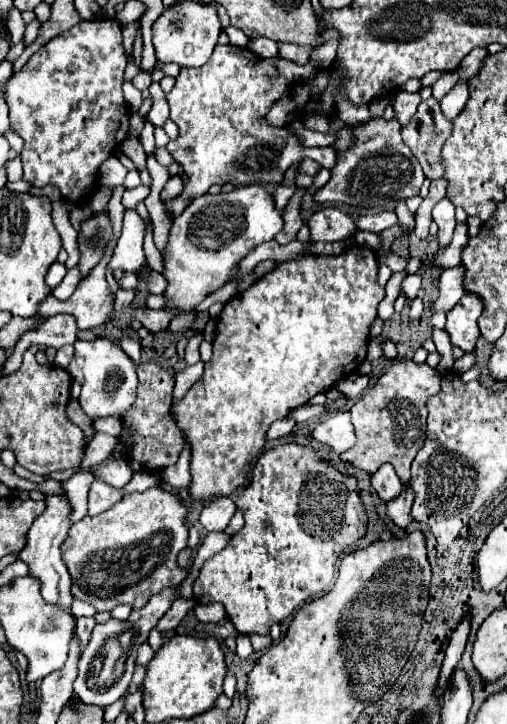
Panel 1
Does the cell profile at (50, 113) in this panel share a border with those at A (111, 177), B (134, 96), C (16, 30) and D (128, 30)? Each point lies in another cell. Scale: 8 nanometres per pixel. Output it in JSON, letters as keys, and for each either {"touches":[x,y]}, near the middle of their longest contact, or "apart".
{"A":{"touches":[99,167]},"B":{"touches":[124,98]},"C":"apart","D":{"touches":[122,42]}}

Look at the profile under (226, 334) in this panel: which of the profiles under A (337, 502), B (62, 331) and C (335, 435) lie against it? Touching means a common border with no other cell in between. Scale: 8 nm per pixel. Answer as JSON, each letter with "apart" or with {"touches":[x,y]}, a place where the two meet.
{"A":{"touches":[254,462]},"B":"apart","C":"apart"}

